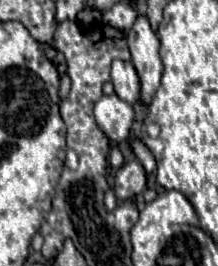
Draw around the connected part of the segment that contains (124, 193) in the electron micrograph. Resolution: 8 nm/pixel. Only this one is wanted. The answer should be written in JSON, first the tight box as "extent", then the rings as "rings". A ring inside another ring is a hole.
{"extent":[114,160,146,200],"rings":[[[132,160],[126,162],[114,178],[114,194],[118,200],[132,200],[136,194],[140,194],[146,188],[146,172],[144,168]]]}

